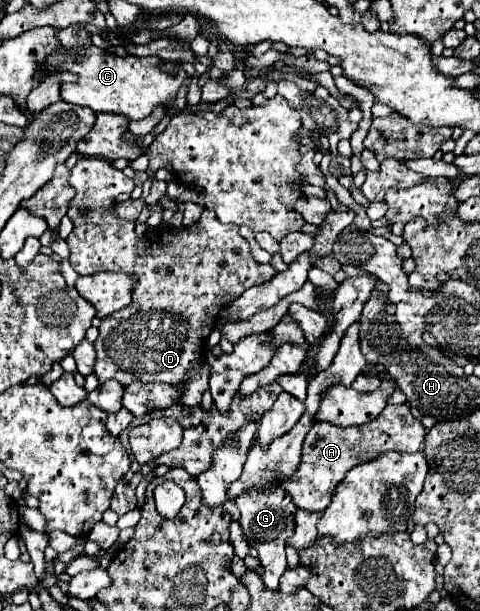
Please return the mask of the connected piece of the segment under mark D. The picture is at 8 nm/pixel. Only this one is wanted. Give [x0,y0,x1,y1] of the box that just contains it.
[66,160,276,386]

